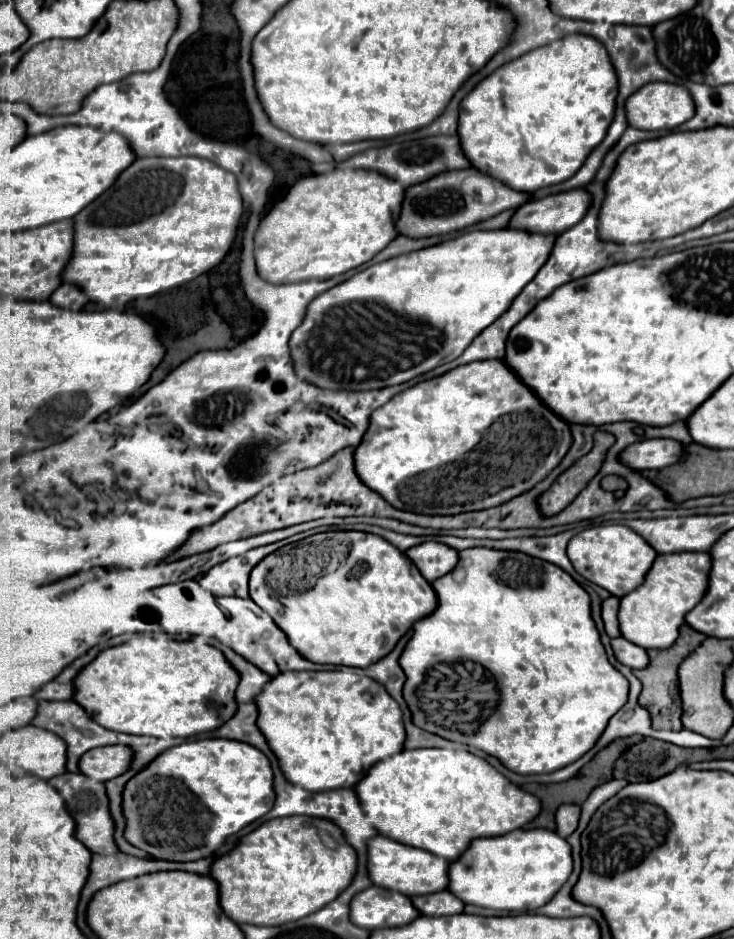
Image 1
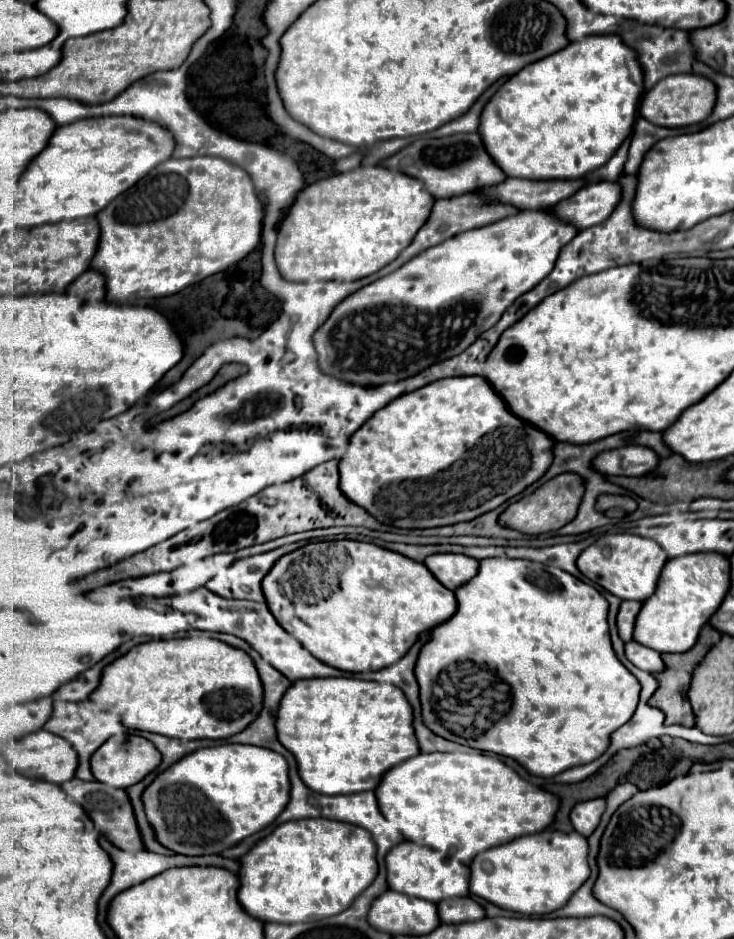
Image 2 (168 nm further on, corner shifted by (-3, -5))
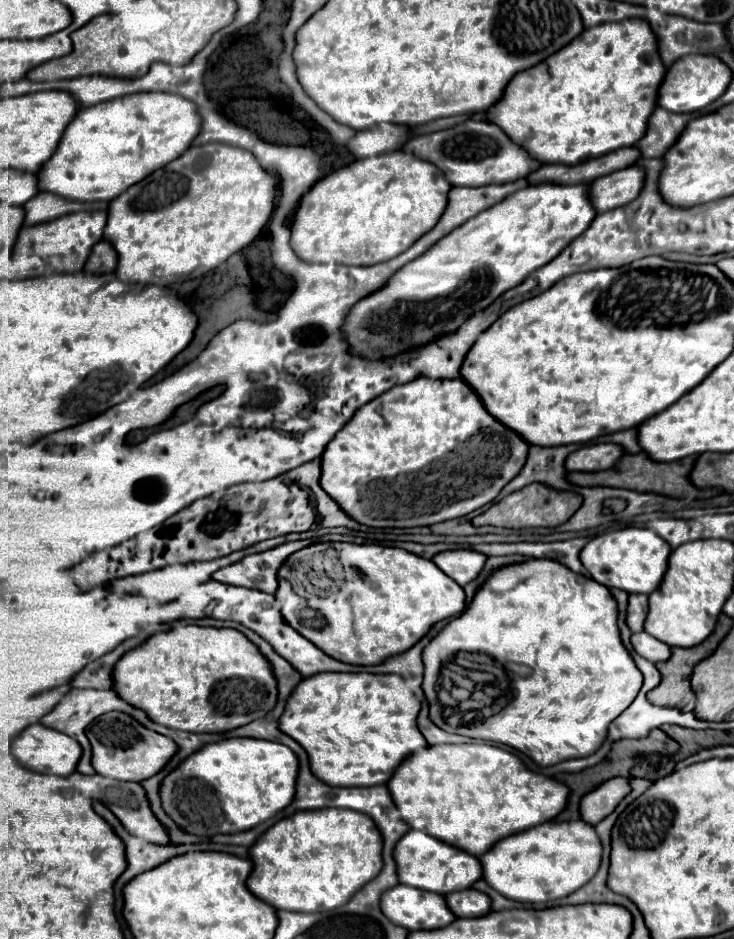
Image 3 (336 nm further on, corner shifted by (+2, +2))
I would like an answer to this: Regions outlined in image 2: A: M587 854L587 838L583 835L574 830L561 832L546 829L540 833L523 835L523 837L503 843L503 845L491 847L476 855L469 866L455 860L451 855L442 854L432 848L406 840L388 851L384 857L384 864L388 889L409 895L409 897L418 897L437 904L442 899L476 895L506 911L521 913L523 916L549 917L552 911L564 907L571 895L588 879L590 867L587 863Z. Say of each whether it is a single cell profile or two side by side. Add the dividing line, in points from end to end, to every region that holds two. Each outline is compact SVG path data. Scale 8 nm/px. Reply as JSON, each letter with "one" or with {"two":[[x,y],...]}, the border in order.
{"A":{"two":[[468,866],[468,890],[470,894]]}}

